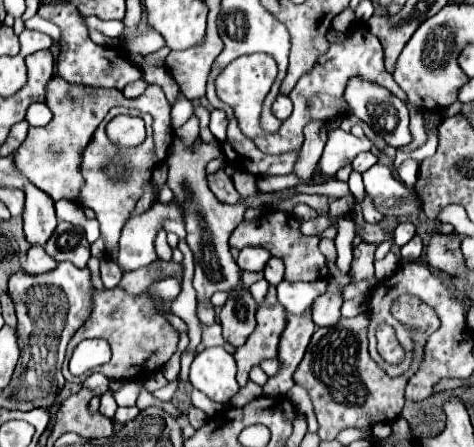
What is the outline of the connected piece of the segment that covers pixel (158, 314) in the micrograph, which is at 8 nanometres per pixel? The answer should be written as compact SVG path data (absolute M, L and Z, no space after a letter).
M121 287L107 289L107 291L95 291L95 309L89 315L89 319L75 331L75 335L69 341L67 357L71 355L73 347L82 340L90 337L102 337L111 345L113 357L109 363L101 365L99 371L109 379L133 379L137 375L153 373L155 369L163 367L163 363L169 361L169 357L175 353L180 334L173 329L173 325L167 321L163 311L155 311L151 293L139 293L131 295Z

